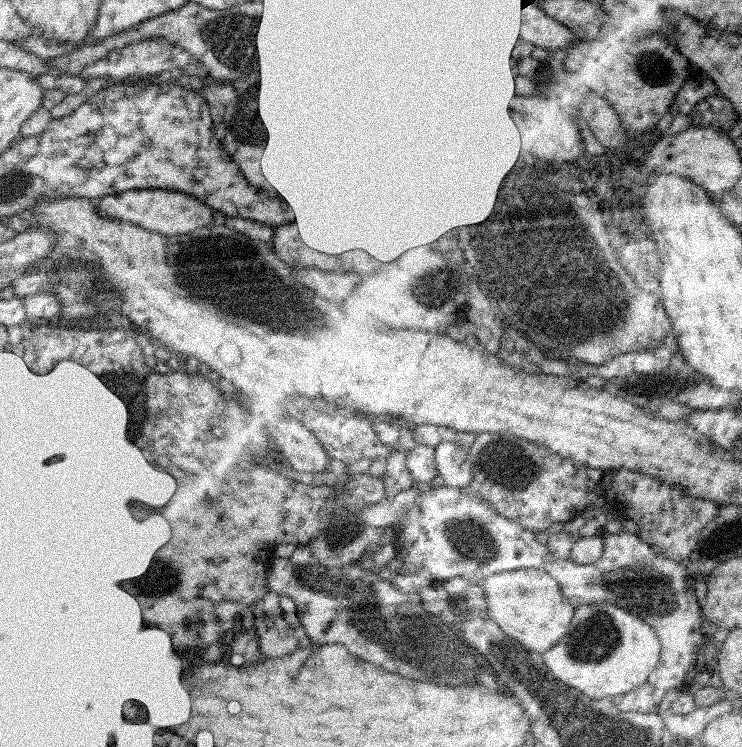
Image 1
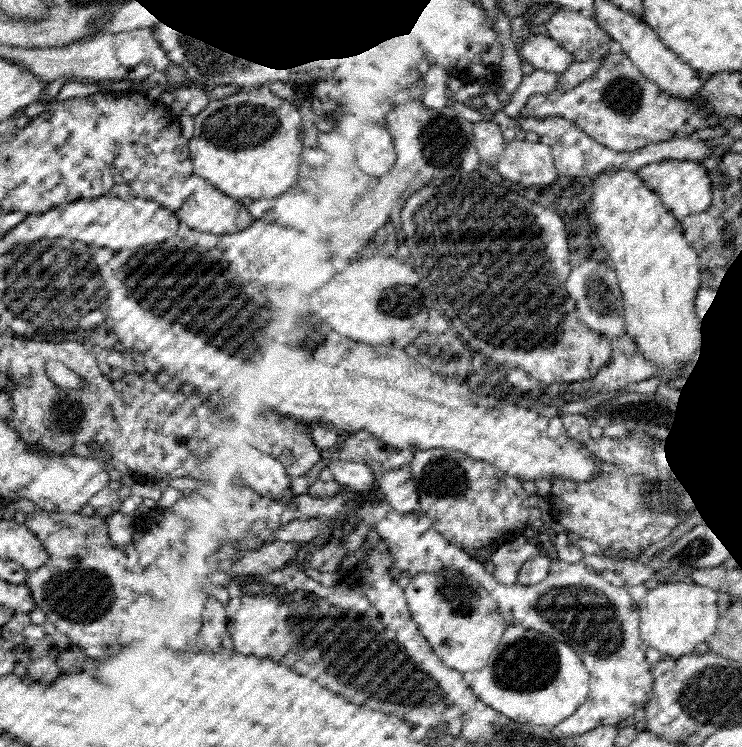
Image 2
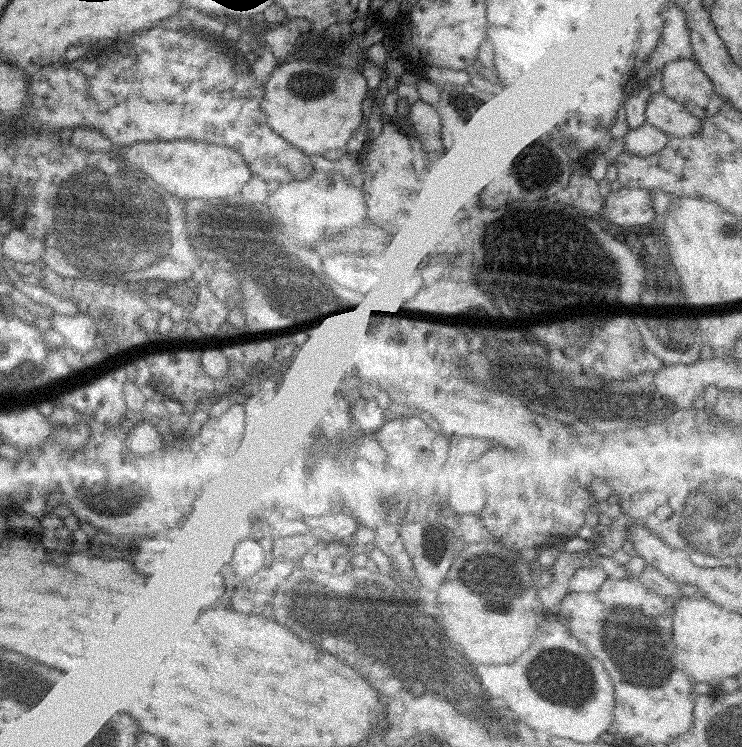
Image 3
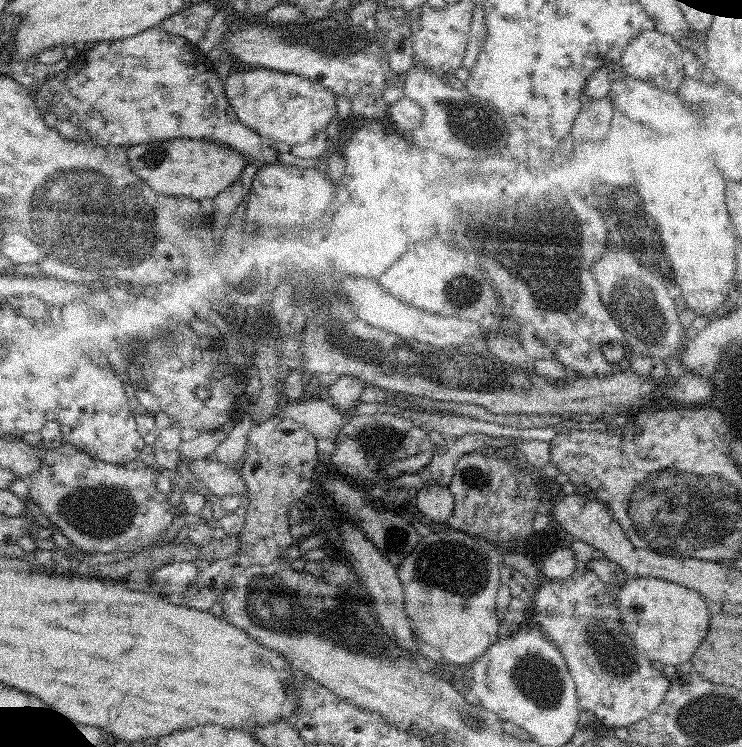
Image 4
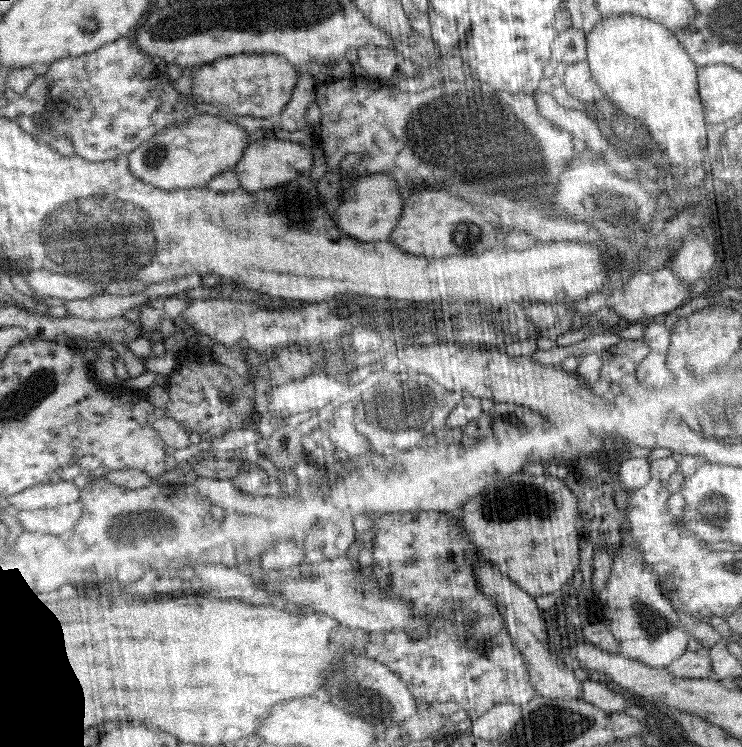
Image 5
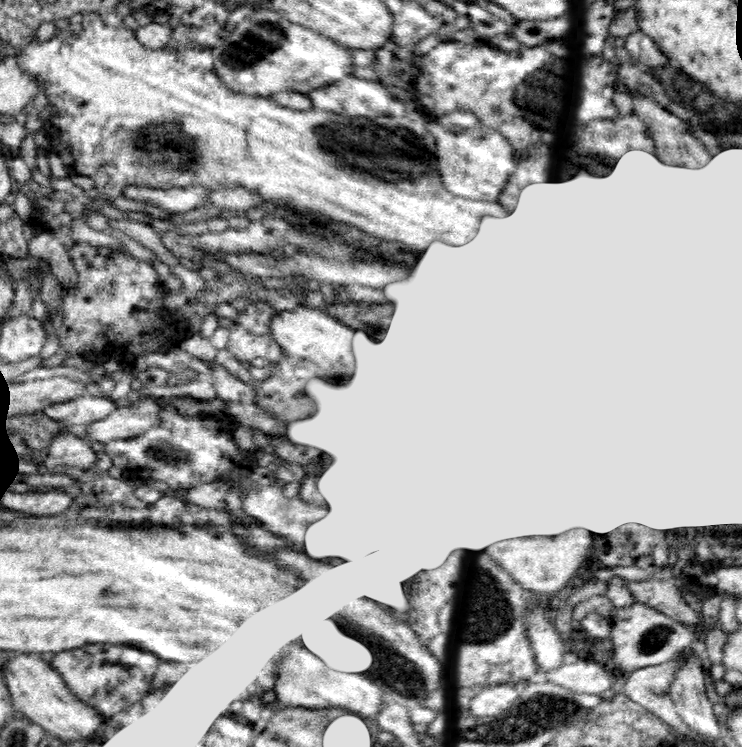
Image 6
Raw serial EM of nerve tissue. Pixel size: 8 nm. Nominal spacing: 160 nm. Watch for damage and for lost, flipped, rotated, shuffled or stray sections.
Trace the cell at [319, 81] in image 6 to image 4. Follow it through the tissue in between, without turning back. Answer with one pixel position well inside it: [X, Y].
[201, 169]

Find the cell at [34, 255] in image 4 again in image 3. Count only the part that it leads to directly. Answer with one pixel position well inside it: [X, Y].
[19, 246]

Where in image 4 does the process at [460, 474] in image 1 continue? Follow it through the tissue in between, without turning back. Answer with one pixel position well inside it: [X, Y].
[437, 503]

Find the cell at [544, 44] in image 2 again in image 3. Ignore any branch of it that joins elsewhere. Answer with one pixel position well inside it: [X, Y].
[668, 116]

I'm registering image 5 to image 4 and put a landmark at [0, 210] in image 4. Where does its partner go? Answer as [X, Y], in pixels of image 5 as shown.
[7, 251]

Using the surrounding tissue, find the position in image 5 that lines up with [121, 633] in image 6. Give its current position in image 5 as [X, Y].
[122, 719]

